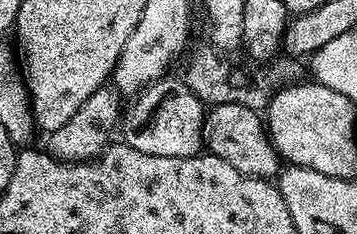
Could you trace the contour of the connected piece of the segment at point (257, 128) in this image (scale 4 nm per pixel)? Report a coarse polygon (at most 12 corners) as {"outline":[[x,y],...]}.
{"outline":[[241,104],[205,113],[207,153],[272,180],[282,159],[265,119]]}

